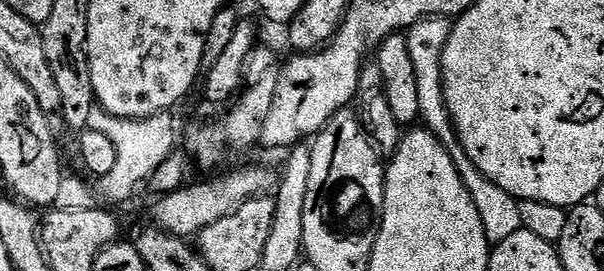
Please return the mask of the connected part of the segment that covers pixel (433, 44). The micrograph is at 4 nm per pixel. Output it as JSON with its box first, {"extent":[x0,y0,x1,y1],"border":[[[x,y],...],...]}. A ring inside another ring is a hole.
{"extent":[405,17,522,244],"border":[[[445,17],[428,18],[425,22],[417,22],[405,31],[408,40],[408,53],[412,56],[412,65],[416,68],[416,85],[420,95],[420,122],[425,129],[431,130],[444,144],[448,156],[452,156],[452,164],[456,164],[456,172],[460,172],[460,180],[468,188],[472,196],[472,204],[476,204],[476,212],[480,212],[480,221],[484,223],[484,232],[491,244],[508,240],[512,232],[522,229],[520,220],[519,199],[514,198],[504,188],[500,188],[472,160],[468,160],[468,152],[464,152],[464,144],[460,144],[460,136],[454,127],[452,116],[448,112],[448,104],[444,100],[444,84],[442,83],[442,57],[448,44],[451,23]]]}

